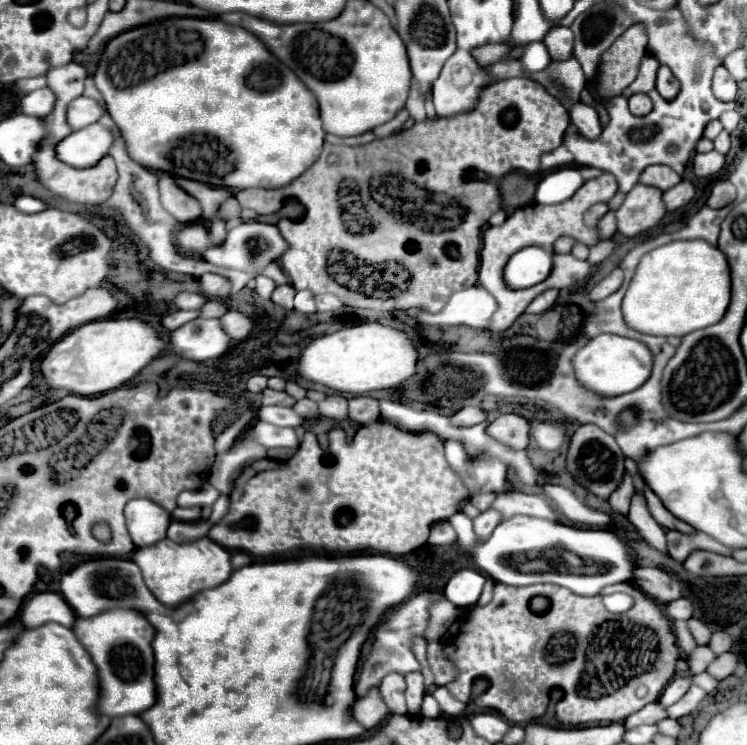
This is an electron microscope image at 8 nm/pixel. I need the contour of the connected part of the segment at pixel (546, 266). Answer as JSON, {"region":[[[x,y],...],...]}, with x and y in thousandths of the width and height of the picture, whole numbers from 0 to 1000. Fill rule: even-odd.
{"region":[[[704,333],[683,344],[675,360],[675,379],[683,389],[710,387],[726,379],[739,360],[742,338],[731,338],[726,333]]]}

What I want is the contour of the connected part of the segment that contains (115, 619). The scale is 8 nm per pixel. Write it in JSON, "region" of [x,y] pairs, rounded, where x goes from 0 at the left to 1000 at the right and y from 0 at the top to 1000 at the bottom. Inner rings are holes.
{"region":[[[147,816],[123,830],[102,830],[96,848],[104,854],[107,864],[123,881],[131,897],[131,956],[137,961],[169,961],[187,958],[206,945],[206,840],[190,827],[190,821],[177,816]]]}

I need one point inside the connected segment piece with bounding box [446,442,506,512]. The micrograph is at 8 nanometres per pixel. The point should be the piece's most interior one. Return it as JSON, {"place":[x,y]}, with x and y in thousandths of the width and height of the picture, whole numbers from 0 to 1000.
{"place":[643,640]}

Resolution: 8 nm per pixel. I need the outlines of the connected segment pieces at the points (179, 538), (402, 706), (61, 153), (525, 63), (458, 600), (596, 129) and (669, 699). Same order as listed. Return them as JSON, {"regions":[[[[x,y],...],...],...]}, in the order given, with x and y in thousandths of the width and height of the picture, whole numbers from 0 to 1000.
{"regions":[[[[233,698],[225,709],[225,722],[233,728],[260,728],[268,725],[278,717],[281,711],[281,701],[278,698],[268,698],[268,701],[238,701]]],[[[525,902],[522,907],[514,907],[511,918],[506,921],[509,932],[514,934],[514,942],[522,948],[525,958],[544,958],[544,942],[541,942],[541,907],[533,907],[533,902]]],[[[120,166],[110,174],[91,180],[80,193],[75,193],[75,209],[96,226],[118,226],[145,207],[147,193],[147,174],[134,166]]],[[[715,56],[715,59],[688,59],[691,64],[699,64],[699,75],[693,78],[696,86],[699,86],[699,97],[701,99],[718,99],[718,97],[726,97],[734,86],[736,86],[736,78],[734,72],[728,72],[728,59],[726,56]]],[[[618,762],[594,787],[594,800],[616,816],[629,816],[640,808],[648,781],[651,781],[651,776],[643,768]]],[[[763,137],[760,150],[763,150],[763,158],[766,158],[766,166],[776,174],[779,183],[784,183],[787,188],[798,188],[803,183],[806,172],[803,172],[803,164],[801,164],[798,145],[779,140],[779,137]]],[[[902,910],[902,913],[897,913],[897,918],[889,923],[889,929],[881,937],[881,942],[886,948],[897,948],[897,945],[908,942],[918,932],[921,921],[924,921],[924,913],[921,910]]]]}

